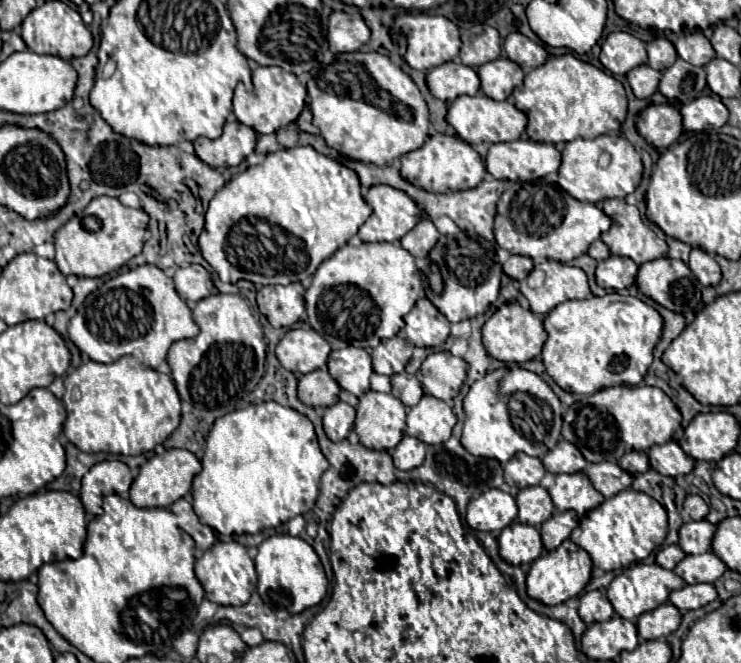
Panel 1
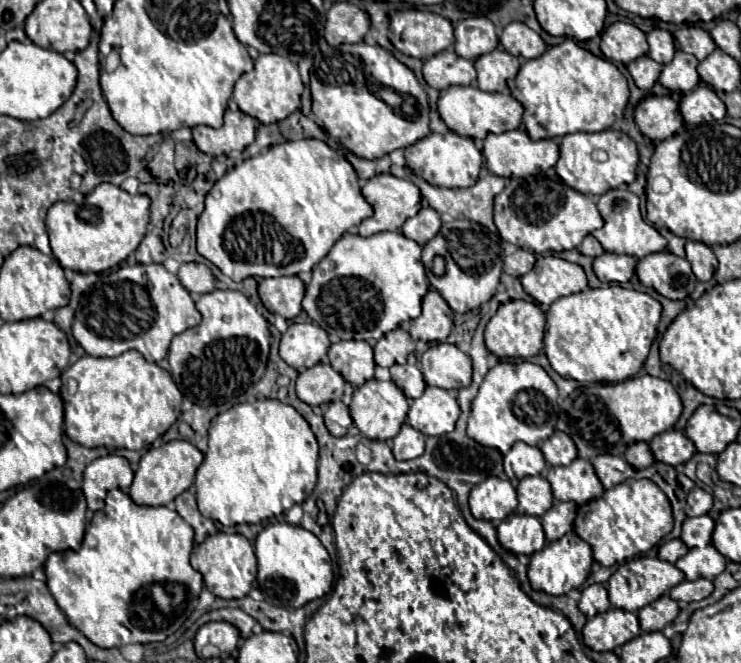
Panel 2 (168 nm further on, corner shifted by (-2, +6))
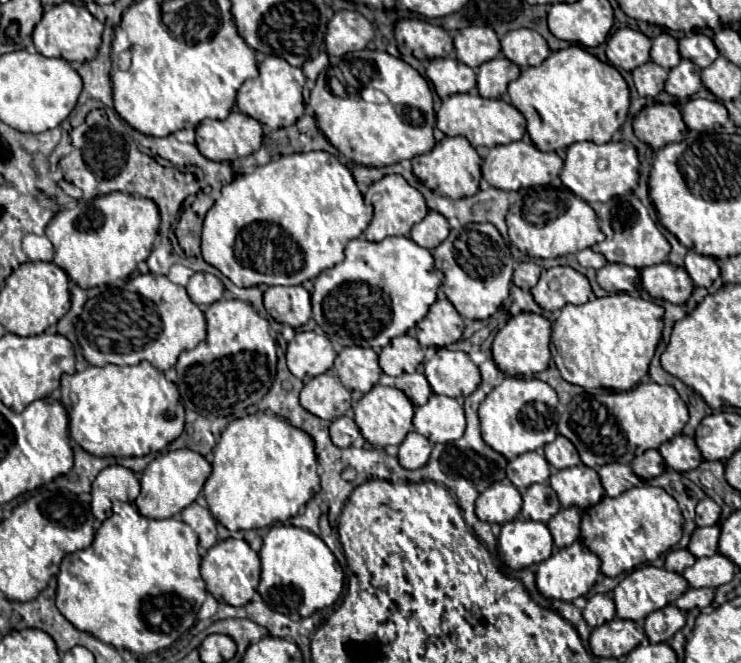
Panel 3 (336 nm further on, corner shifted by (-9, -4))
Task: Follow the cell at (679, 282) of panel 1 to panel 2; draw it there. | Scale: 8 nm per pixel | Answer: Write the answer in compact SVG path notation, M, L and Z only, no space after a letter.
M668 251L646 255L636 265L642 285L656 289L668 299L686 299L698 283L688 261Z

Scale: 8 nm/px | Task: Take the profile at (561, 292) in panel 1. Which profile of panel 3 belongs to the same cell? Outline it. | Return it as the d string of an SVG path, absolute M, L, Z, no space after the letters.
M551 267L541 273L541 279L531 293L543 311L557 311L567 303L587 303L591 297L591 285L589 279L573 267Z

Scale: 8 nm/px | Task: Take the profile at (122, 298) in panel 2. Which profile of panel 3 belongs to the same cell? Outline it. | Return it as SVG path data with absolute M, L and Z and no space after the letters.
M155 273L133 277L121 287L89 299L75 325L77 341L91 365L137 365L145 359L159 371L171 369L181 351L201 343L207 335L205 327L205 315L189 299L185 287Z

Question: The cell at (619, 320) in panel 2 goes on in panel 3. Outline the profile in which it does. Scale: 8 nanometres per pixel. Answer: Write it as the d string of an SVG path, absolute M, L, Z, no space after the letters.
M615 293L607 297L593 297L583 305L565 305L561 315L553 323L551 333L551 355L561 373L561 377L573 385L581 385L585 389L605 387L615 391L627 391L637 385L649 371L649 363L655 355L655 347L661 339L663 331L663 307L653 301L635 299L627 293Z

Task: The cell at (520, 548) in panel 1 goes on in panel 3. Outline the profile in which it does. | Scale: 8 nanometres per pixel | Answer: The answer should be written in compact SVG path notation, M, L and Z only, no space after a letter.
M515 519L503 525L499 551L511 569L525 569L551 557L553 539L545 523Z

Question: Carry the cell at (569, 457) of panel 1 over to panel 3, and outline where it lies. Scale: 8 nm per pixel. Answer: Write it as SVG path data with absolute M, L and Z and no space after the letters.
M557 435L557 439L549 445L545 445L545 457L555 469L567 469L573 465L579 465L579 453L575 451L573 443L565 439L563 435Z

